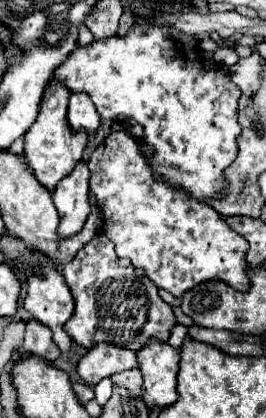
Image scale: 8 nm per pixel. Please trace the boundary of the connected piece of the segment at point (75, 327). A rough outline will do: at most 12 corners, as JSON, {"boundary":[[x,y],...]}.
{"boundary":[[95,235],[63,267],[67,335],[139,351],[177,323],[153,281]]}

